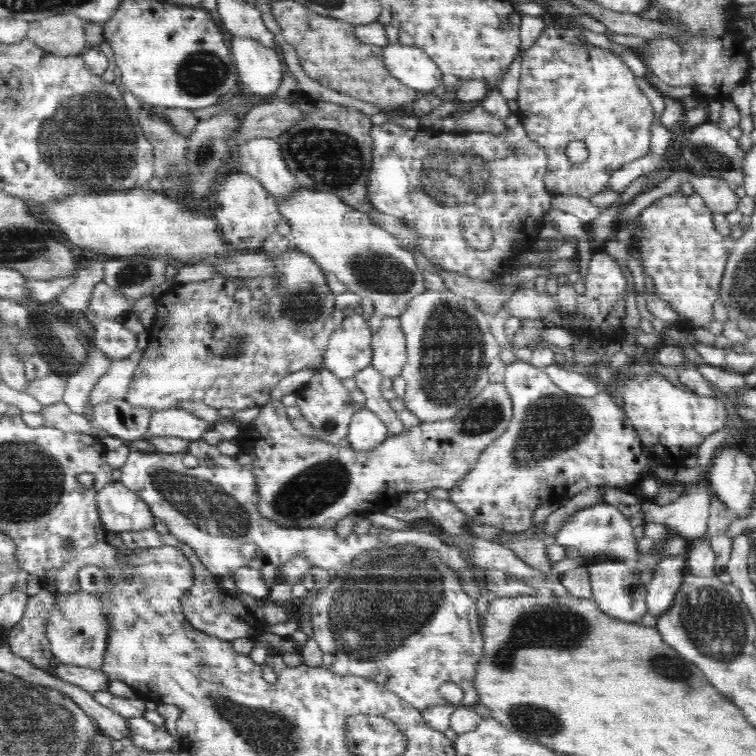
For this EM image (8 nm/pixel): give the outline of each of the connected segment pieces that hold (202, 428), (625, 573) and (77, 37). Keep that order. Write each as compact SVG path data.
M180 407L170 408L158 413L152 413L149 425L150 437L175 437L188 442L198 441L202 435L212 429L205 420L196 417L194 414Z
M624 559L609 560L594 563L587 567L591 582L591 594L595 603L602 609L602 612L611 617L626 622L638 622L647 613L645 601L646 589L639 580L639 573L635 570L631 561Z
M56 14L56 16L40 18L38 21L30 23L26 38L50 54L76 56L82 55L89 47L85 36L87 29L88 23L73 14Z

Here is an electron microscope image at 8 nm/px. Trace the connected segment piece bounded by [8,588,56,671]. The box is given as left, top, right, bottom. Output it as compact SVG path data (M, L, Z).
M42 588L27 602L22 620L14 626L14 632L8 634L12 653L43 671L56 661L45 633L54 602L54 595Z

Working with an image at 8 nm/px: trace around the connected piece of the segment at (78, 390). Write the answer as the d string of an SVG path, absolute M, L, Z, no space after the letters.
M88 347L87 362L66 375L67 388L63 397L68 409L76 415L84 416L89 395L98 380L108 373L113 360L98 347Z

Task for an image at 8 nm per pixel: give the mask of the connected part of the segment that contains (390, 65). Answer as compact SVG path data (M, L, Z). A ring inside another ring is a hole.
M389 43L383 48L383 59L387 71L401 84L416 90L419 95L443 84L444 73L425 50L416 45Z

